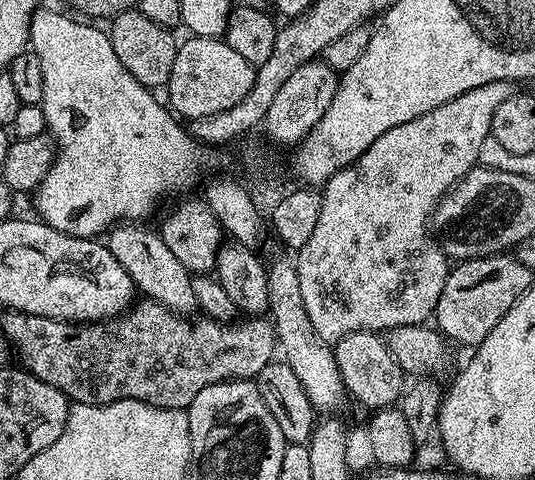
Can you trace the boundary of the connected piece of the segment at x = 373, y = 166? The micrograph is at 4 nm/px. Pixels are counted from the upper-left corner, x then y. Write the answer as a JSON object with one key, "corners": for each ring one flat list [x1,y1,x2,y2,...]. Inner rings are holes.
{"corners":[[493,81,492,83,484,83,472,89,470,91,464,91,462,95,452,99,451,101,445,101,444,104,436,107,420,115,416,119,412,119,408,123,400,123,400,127,392,127,388,131,384,131,384,135,380,135,375,141,359,155,358,160,352,165,347,165,345,169,339,169,336,175,332,175,329,181,326,182,324,188,321,190,322,202,320,203,320,219,316,219,316,228,312,231,312,236,308,238,308,243,304,243,302,249,297,250,296,253,296,264,298,267,298,278,300,279,300,291,304,295,304,311,308,311,308,319,312,323,312,327,316,331,316,335,327,343,336,343,346,333,355,333,361,329,368,329,371,331,389,331,400,325,420,325,431,320,436,303,440,299,440,291,444,291,444,283,446,282,446,274,448,272,448,264,446,265,446,257,442,254,440,246,434,242,434,237,430,234,430,221,432,225,432,218,435,216,436,210,443,197,462,180,463,177,467,176,479,164,478,156,480,155,480,147,484,147,484,139,490,136,490,128,492,127,492,115,496,115,496,107,500,107,500,103,504,103,504,99,508,99,512,92,512,85,509,81]]}

